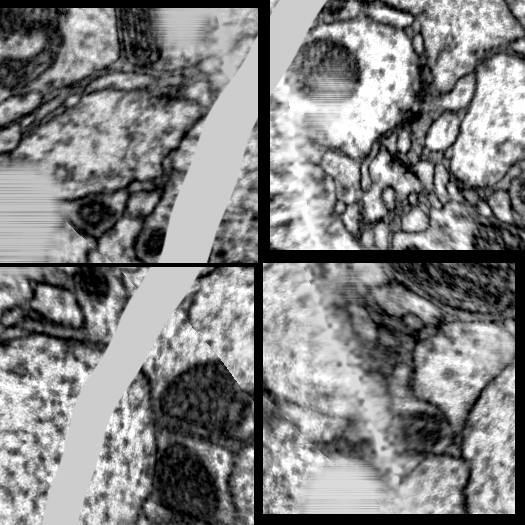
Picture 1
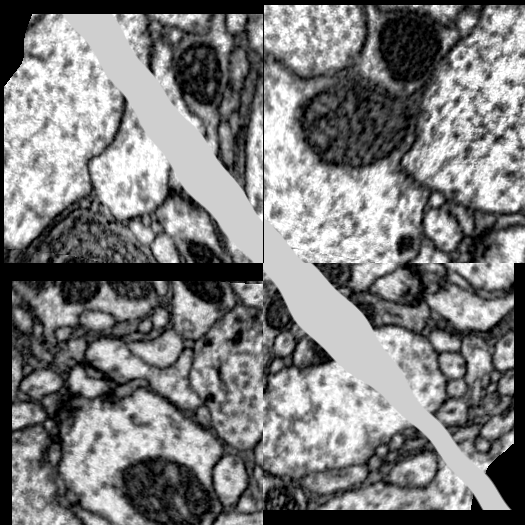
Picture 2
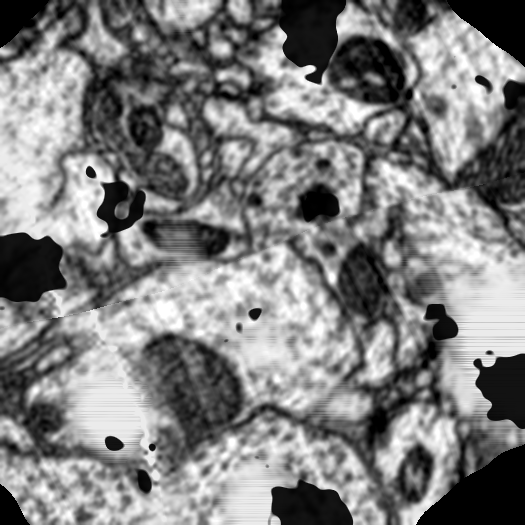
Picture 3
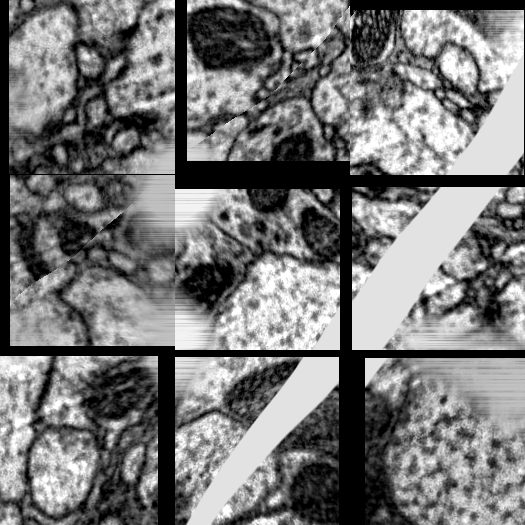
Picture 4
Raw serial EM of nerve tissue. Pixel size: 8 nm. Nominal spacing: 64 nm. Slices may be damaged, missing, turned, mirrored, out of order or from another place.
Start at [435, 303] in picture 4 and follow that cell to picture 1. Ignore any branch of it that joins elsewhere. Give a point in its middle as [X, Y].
[66, 253]

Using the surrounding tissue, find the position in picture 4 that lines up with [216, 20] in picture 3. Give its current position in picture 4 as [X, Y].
[77, 89]

